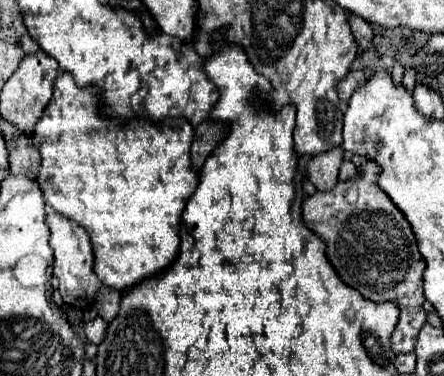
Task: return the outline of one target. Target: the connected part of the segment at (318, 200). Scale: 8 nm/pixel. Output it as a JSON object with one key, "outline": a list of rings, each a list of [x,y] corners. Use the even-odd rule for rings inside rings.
{"outline":[[[367,161],[365,165],[359,167],[357,177],[353,177],[351,181],[339,181],[331,191],[325,191],[325,193],[319,191],[319,193],[307,197],[303,201],[303,221],[317,237],[321,237],[325,241],[325,245],[327,245],[325,255],[345,285],[357,289],[363,297],[367,297],[371,301],[395,301],[401,315],[399,315],[395,331],[391,333],[391,349],[395,353],[409,353],[415,349],[417,333],[423,327],[423,323],[427,321],[427,313],[421,307],[425,301],[425,297],[423,297],[425,261],[417,249],[417,241],[415,241],[415,235],[413,235],[407,219],[393,205],[393,201],[377,187],[377,171],[381,171],[377,167],[377,163]],[[351,187],[357,189],[357,197],[353,203],[349,203],[345,197],[345,193]]]}

